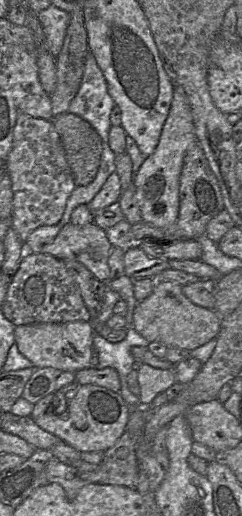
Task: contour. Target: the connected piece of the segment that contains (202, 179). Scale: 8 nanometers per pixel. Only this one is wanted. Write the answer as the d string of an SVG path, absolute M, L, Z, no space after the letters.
M198 143L191 145L185 153L180 174L179 211L176 222L168 227L156 227L141 221L131 227L134 243L141 240L176 239L196 240L204 236L209 221L224 210L224 202L217 179Z

